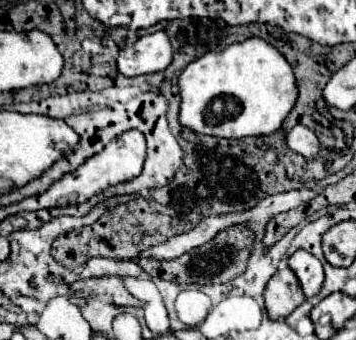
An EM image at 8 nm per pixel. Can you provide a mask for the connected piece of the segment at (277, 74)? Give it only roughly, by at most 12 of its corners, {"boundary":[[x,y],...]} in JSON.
{"boundary":[[247,38],[179,76],[181,126],[219,138],[281,128],[297,92]]}

